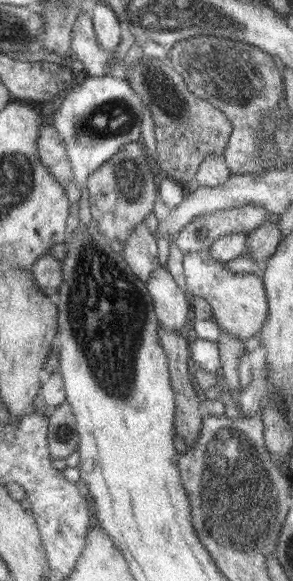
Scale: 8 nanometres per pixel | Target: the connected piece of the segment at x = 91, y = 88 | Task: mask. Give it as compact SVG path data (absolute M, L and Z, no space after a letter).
M111 74L88 76L82 84L74 86L66 92L60 107L54 112L52 126L62 136L62 144L68 152L68 160L74 170L74 183L80 190L80 225L89 227L94 223L91 219L91 208L88 202L86 180L90 172L94 172L108 162L124 144L142 141L142 118L144 106L138 94L129 86L127 80L116 78Z

